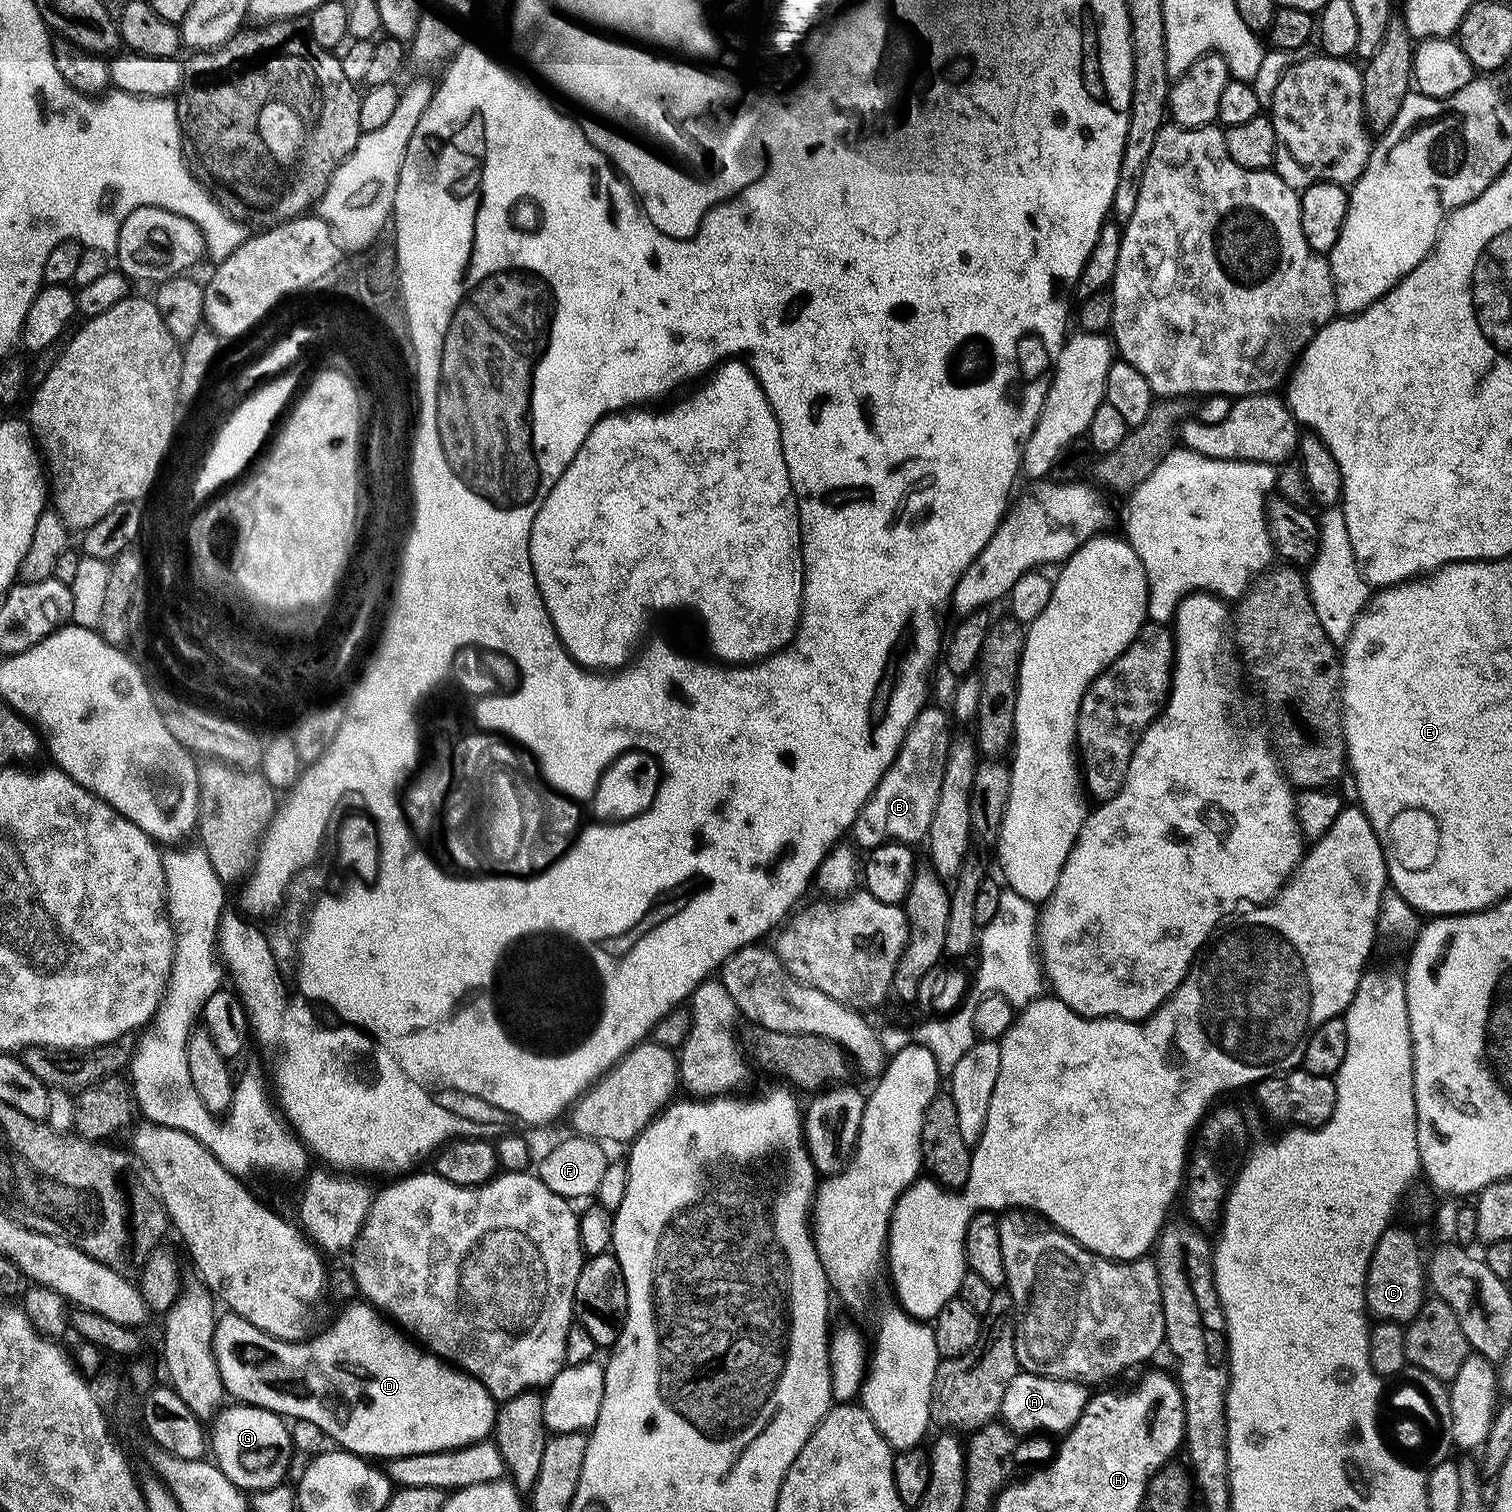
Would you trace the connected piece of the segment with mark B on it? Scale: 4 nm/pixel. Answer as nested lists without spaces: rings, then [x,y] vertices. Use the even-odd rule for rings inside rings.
[[[926,706],[916,715],[910,730],[906,730],[906,738],[902,738],[902,746],[898,750],[894,762],[886,770],[886,774],[882,774],[874,794],[870,794],[866,806],[862,806],[858,818],[852,824],[850,836],[851,839],[856,839],[855,847],[857,849],[871,850],[893,842],[916,846],[919,840],[921,843],[927,837],[931,819],[934,818],[934,806],[938,806],[938,790],[942,790],[942,774],[946,766],[948,747],[952,745],[954,739],[953,721],[950,719],[949,713],[945,709],[944,713],[942,709],[932,707]]]

